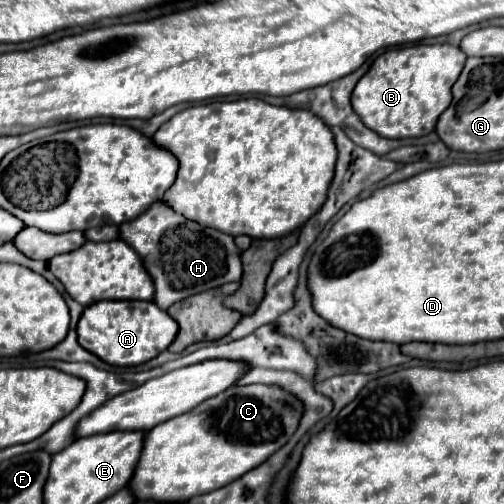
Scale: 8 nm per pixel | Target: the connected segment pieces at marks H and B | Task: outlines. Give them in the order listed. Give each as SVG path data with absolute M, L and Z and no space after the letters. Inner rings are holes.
M155 201L141 217L121 225L119 239L131 245L143 259L143 265L155 283L153 303L161 309L169 309L173 303L195 293L241 279L241 251L233 237L185 219L165 201Z
M411 45L379 55L359 79L351 103L361 121L387 139L423 137L435 129L439 115L451 103L451 87L457 81L467 55L455 45Z

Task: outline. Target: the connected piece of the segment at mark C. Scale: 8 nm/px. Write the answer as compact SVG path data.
M245 385L225 389L189 413L177 415L145 433L145 449L141 451L137 473L133 473L133 481L129 483L133 485L133 493L137 493L135 501L147 499L155 503L181 503L189 501L189 497L195 497L197 493L209 493L221 485L227 485L229 481L261 465L271 453L283 447L295 433L301 415L303 403L275 385Z

